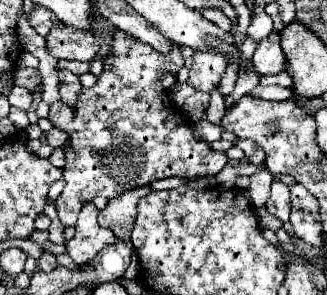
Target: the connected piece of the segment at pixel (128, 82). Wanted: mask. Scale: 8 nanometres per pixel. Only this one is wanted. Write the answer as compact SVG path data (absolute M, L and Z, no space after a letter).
M116 30L106 62L108 62L108 66L100 74L98 82L92 88L82 90L80 100L76 102L74 108L66 106L64 102L56 102L50 106L48 118L52 120L52 124L70 134L68 144L64 146L66 188L62 190L62 194L56 200L56 210L58 210L60 222L64 226L74 226L82 204L90 202L94 196L112 198L112 196L122 194L124 190L148 186L152 180L170 178L170 176L178 176L178 178L186 178L186 180L202 178L202 176L216 176L228 162L224 152L216 152L208 144L194 140L190 126L184 122L178 122L178 120L182 120L182 116L172 108L172 104L168 100L168 92L160 84L162 72L178 74L178 70L184 66L184 58L176 44L168 56L162 56L148 44L128 36L122 30Z

